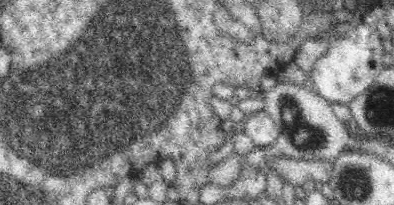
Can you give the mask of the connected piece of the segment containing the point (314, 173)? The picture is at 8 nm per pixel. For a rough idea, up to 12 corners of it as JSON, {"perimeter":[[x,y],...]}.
{"perimeter":[[277,157],[269,161],[294,187],[330,183],[334,162]]}

